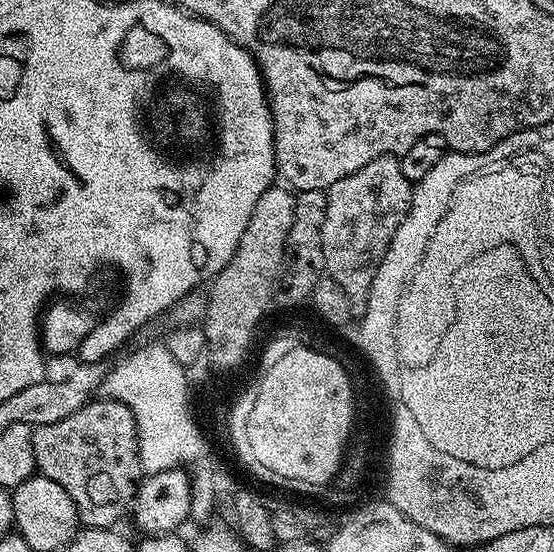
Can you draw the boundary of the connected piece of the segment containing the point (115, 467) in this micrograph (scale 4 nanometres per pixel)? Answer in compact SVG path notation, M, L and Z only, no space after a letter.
M92 398L69 418L37 426L31 433L38 475L53 478L73 498L83 528L115 528L126 512L128 515L135 490L145 475L139 457L137 422L129 406L116 400Z

